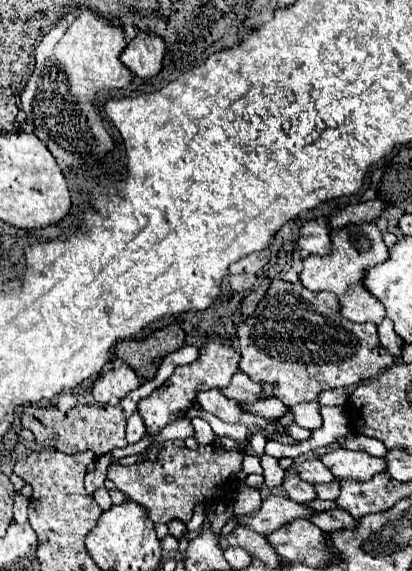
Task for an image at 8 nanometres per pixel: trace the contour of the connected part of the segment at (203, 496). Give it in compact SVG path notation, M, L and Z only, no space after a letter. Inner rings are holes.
M171 441L165 443L161 455L155 461L143 461L135 465L109 465L107 479L115 483L119 491L123 491L137 505L145 507L147 517L153 523L169 523L179 519L187 523L193 515L193 507L201 501L209 499L225 499L219 487L225 487L233 475L241 471L243 451L227 451L221 445L199 445L195 449L175 447Z

